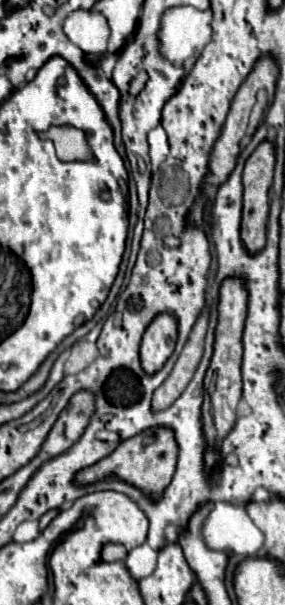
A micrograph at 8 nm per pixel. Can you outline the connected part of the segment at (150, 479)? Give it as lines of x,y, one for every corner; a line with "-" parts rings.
154,426
154,428
148,428
148,430
144,430
136,436
120,442
118,448
110,456
102,458
98,464
82,470
76,476
76,482
78,484
88,484
88,482
96,482
100,478
106,478
110,474
116,474
120,480
124,480
128,484
134,484
144,494
150,494
150,496
158,498
162,494
162,490
172,480
172,474
176,470
176,458
178,458
178,444
176,444
174,432
166,426

